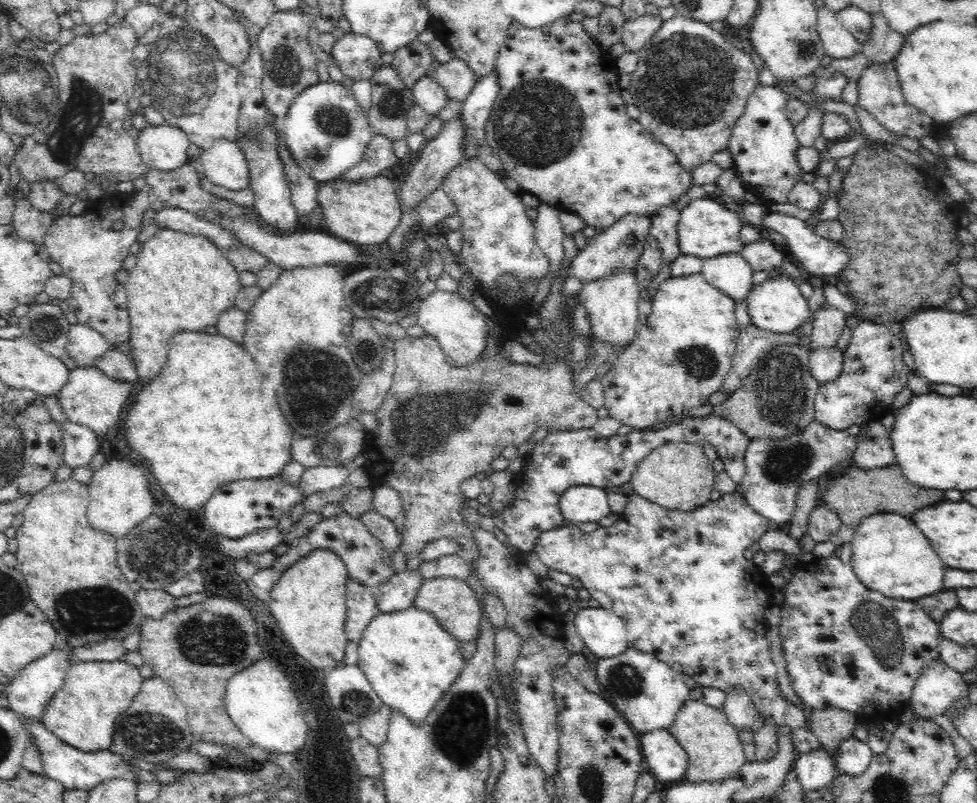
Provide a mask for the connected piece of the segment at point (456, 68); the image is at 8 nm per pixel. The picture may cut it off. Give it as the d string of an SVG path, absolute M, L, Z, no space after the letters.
M457 57L448 63L438 65L432 77L440 83L450 99L453 98L461 103L472 92L478 79L473 74L472 68Z

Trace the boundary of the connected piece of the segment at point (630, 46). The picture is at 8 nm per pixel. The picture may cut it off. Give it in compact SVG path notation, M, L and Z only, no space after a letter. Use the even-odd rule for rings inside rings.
M644 14L641 18L625 22L622 36L618 36L617 41L622 44L626 53L637 53L661 26L662 20L659 16L653 18Z

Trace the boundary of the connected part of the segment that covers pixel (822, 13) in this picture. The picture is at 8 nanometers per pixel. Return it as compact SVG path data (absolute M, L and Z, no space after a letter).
M825 4L818 8L817 32L825 52L834 59L853 58L863 53L863 44L838 23L834 10Z

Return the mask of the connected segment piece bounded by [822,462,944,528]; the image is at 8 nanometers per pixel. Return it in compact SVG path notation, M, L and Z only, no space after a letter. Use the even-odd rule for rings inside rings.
M896 462L890 466L872 470L861 468L858 465L854 466L840 478L827 483L827 487L822 492L822 504L838 516L842 525L850 526L850 528L858 528L863 518L876 513L900 512L902 516L910 519L914 512L944 500L942 492L932 492L928 488L916 488L914 484L910 484L902 476Z

